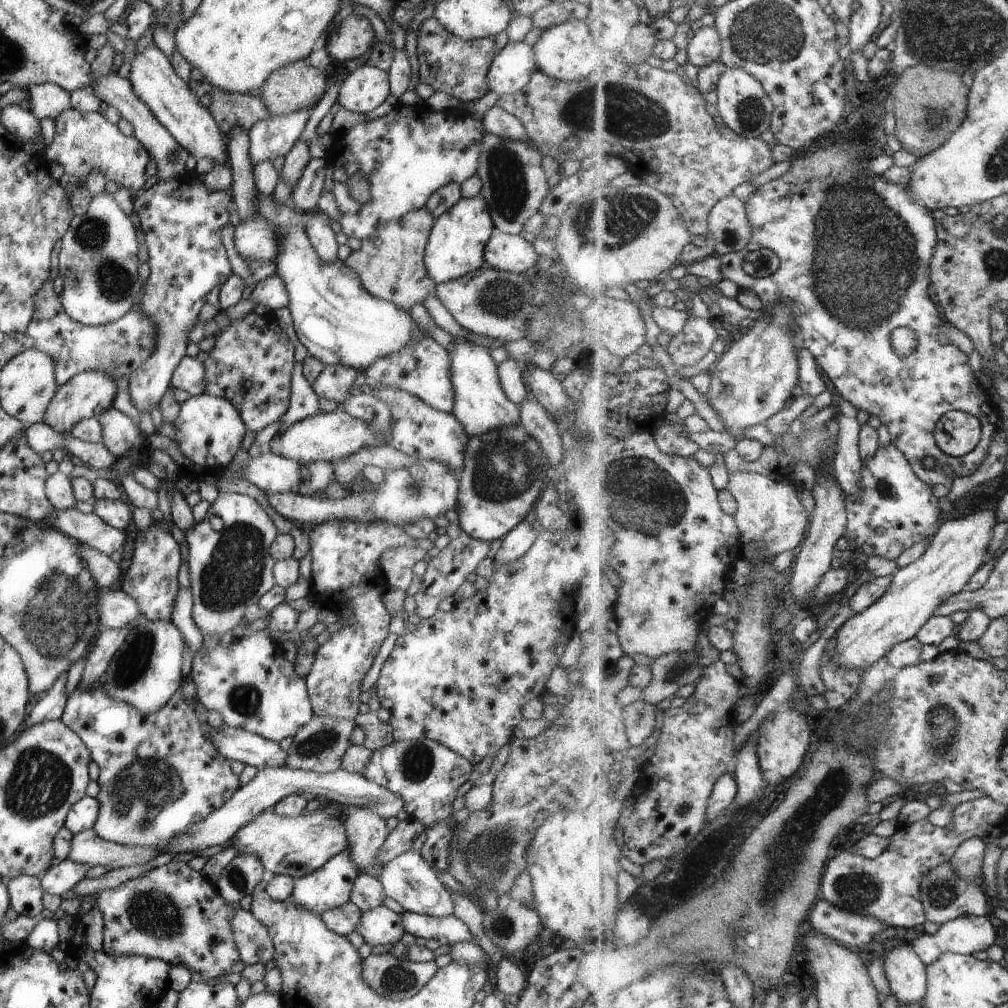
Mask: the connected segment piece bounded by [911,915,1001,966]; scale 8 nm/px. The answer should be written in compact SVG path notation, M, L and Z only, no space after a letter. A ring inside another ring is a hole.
M963 916L939 926L933 936L924 933L911 946L921 961L929 966L945 952L971 955L973 952L986 951L995 945L1000 931L987 917Z

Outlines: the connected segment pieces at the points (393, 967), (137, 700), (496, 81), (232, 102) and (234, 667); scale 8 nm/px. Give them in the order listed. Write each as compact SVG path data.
M391 952L385 954L370 954L361 962L361 980L365 980L365 984L369 988L373 988L379 996L388 1000L402 1000L410 998L413 994L419 992L419 988L431 978L437 971L435 964L415 963L409 960L399 960L395 956L391 956Z
M169 620L144 621L129 630L123 644L111 656L107 668L102 673L101 684L109 698L133 706L139 714L151 714L167 703L178 690L183 679L181 675L181 652L185 644L181 632Z
M509 41L501 48L487 70L488 91L498 96L517 92L527 84L531 74L538 71L532 46L524 41Z
M191 68L189 80L186 82L191 94L197 96L199 104L211 114L217 124L217 130L226 140L231 128L241 128L248 134L249 128L259 122L267 120L273 114L263 105L262 98L255 98L248 94L229 94L215 86L211 86L197 68Z
M285 603L277 604L268 614L271 626L263 631L245 633L238 640L224 646L218 642L214 648L197 648L191 662L191 672L188 679L195 685L195 698L207 711L215 711L223 720L223 725L229 728L241 728L246 732L261 736L262 738L279 742L287 736L297 732L297 728L305 725L312 716L309 696L303 678L295 674L293 662L284 660L280 651L279 641L283 637L293 635L298 612Z

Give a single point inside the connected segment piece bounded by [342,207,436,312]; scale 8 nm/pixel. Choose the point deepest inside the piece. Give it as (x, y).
(389, 265)

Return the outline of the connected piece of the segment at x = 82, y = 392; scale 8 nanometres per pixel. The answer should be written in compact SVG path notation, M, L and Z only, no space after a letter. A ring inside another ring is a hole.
M83 370L69 378L65 384L59 386L49 400L45 414L43 414L43 424L51 427L54 432L69 432L71 426L83 418L97 417L99 412L105 408L110 408L116 396L116 381L107 376L101 370Z

